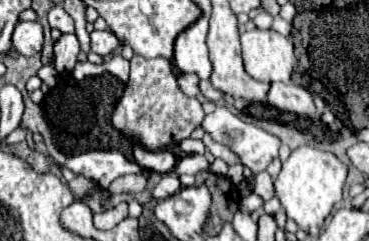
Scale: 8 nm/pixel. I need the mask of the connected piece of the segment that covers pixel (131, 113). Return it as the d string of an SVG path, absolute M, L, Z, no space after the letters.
M137 54L131 58L131 78L111 116L117 130L151 150L175 148L183 138L191 136L195 126L203 122L203 116L201 102L181 92L173 66L167 60L147 60Z

